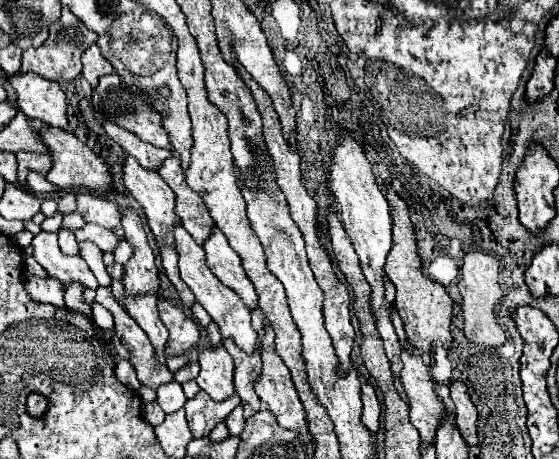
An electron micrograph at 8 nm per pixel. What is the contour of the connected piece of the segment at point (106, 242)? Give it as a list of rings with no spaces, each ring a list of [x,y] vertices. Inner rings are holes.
[[[85,224],[79,230],[73,230],[73,234],[77,236],[77,240],[89,240],[93,244],[97,244],[103,252],[113,252],[115,246],[121,242],[117,234],[111,234],[111,230],[103,228],[103,226],[91,226]]]

